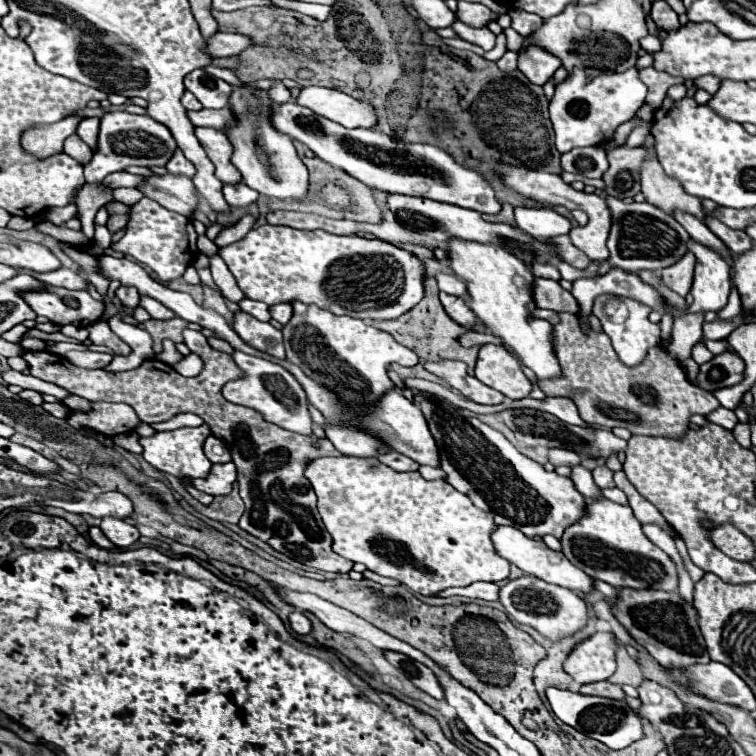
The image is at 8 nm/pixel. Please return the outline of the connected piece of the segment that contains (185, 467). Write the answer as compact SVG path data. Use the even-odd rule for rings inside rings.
M204 423L196 429L178 429L178 431L166 431L166 433L156 433L154 437L142 437L140 443L144 447L142 457L156 467L158 471L164 471L174 477L206 477L212 463L204 455L204 441L210 435L210 427Z

